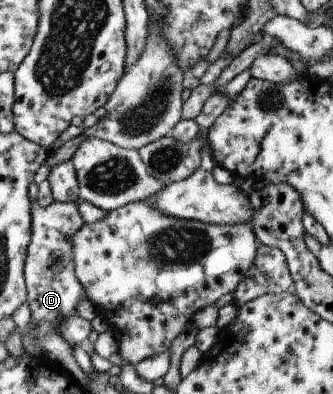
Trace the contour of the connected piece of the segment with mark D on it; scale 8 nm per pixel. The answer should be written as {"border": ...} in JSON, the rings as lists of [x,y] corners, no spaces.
{"border":[[[33,182],[29,184],[27,187],[27,197],[29,198],[29,213],[30,213],[30,238],[29,243],[25,252],[25,261],[23,262],[23,283],[25,284],[25,295],[26,295],[26,305],[28,305],[28,309],[30,310],[30,318],[31,323],[38,328],[41,323],[48,323],[50,327],[52,328],[52,331],[58,337],[61,337],[61,329],[59,326],[62,325],[62,321],[66,320],[68,317],[70,317],[71,314],[75,314],[76,305],[78,305],[78,302],[85,299],[86,293],[83,291],[82,285],[78,282],[78,279],[74,276],[73,271],[73,254],[72,254],[72,247],[73,247],[73,236],[76,232],[78,232],[79,228],[82,228],[85,224],[82,222],[82,219],[80,218],[79,212],[77,211],[77,205],[74,202],[56,202],[55,200],[50,203],[47,207],[41,207],[38,206],[35,202],[35,196],[37,193],[37,185],[35,185]]]}

